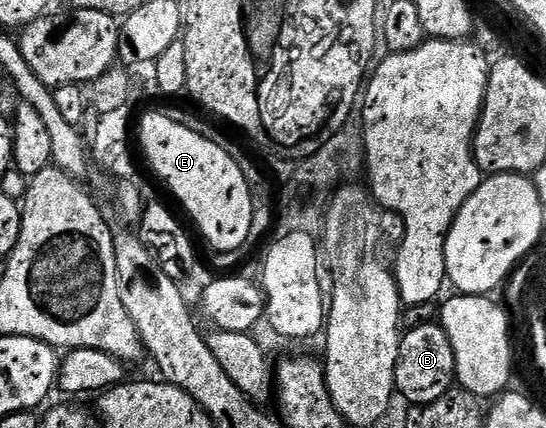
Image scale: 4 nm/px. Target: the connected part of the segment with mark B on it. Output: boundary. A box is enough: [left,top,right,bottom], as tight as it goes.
[394,322,456,405]

